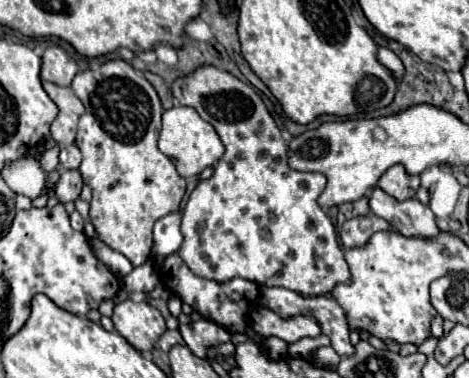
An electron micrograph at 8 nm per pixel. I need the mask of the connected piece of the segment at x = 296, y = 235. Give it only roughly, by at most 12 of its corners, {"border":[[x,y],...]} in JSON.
{"border":[[177,78],[225,154],[183,208],[197,276],[301,296],[349,282],[319,172],[253,86]]}

